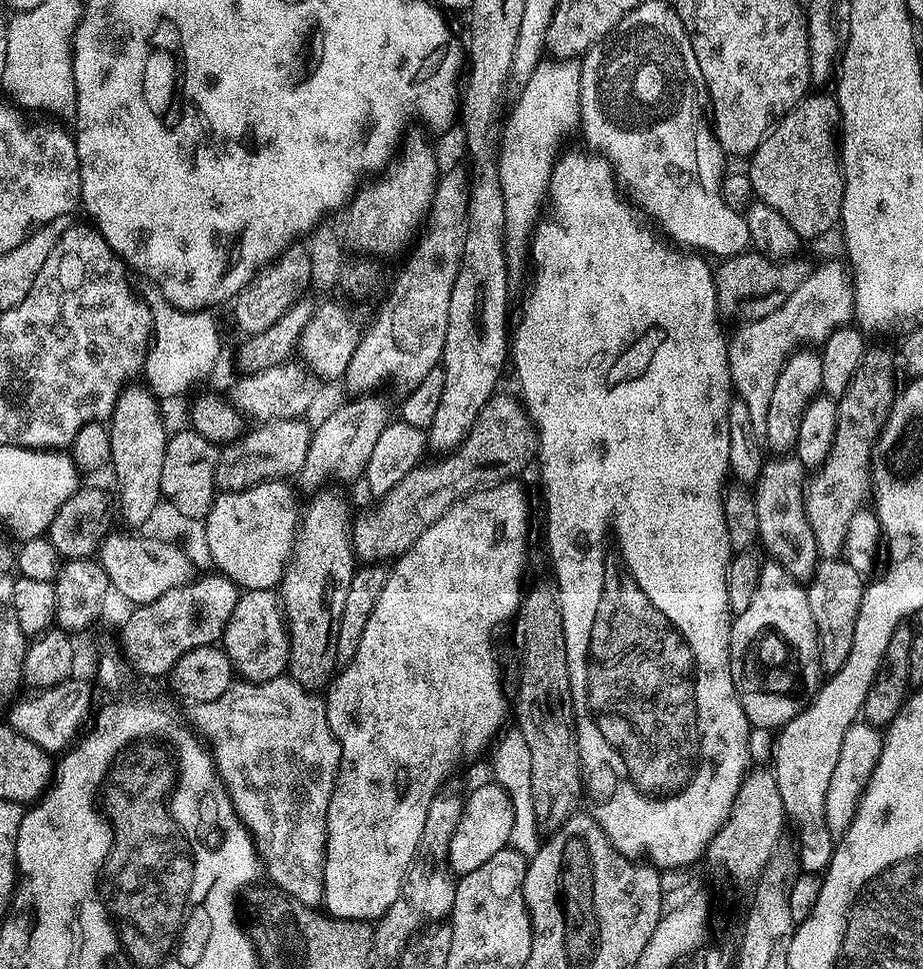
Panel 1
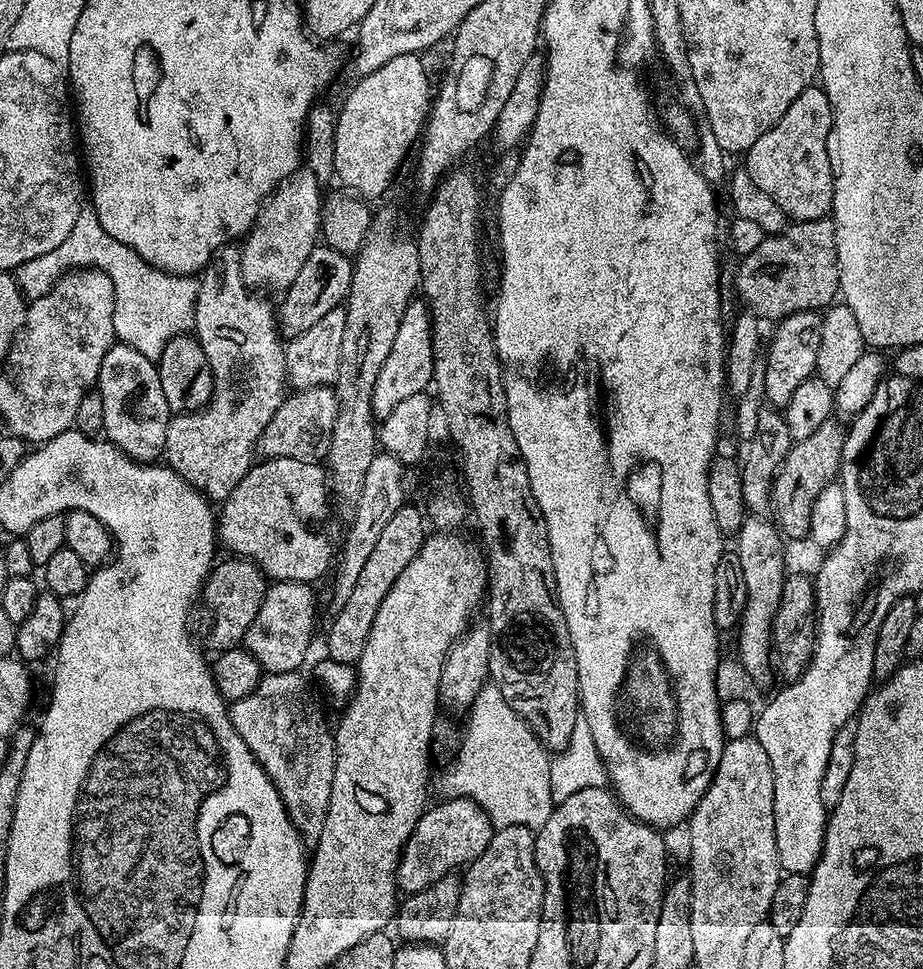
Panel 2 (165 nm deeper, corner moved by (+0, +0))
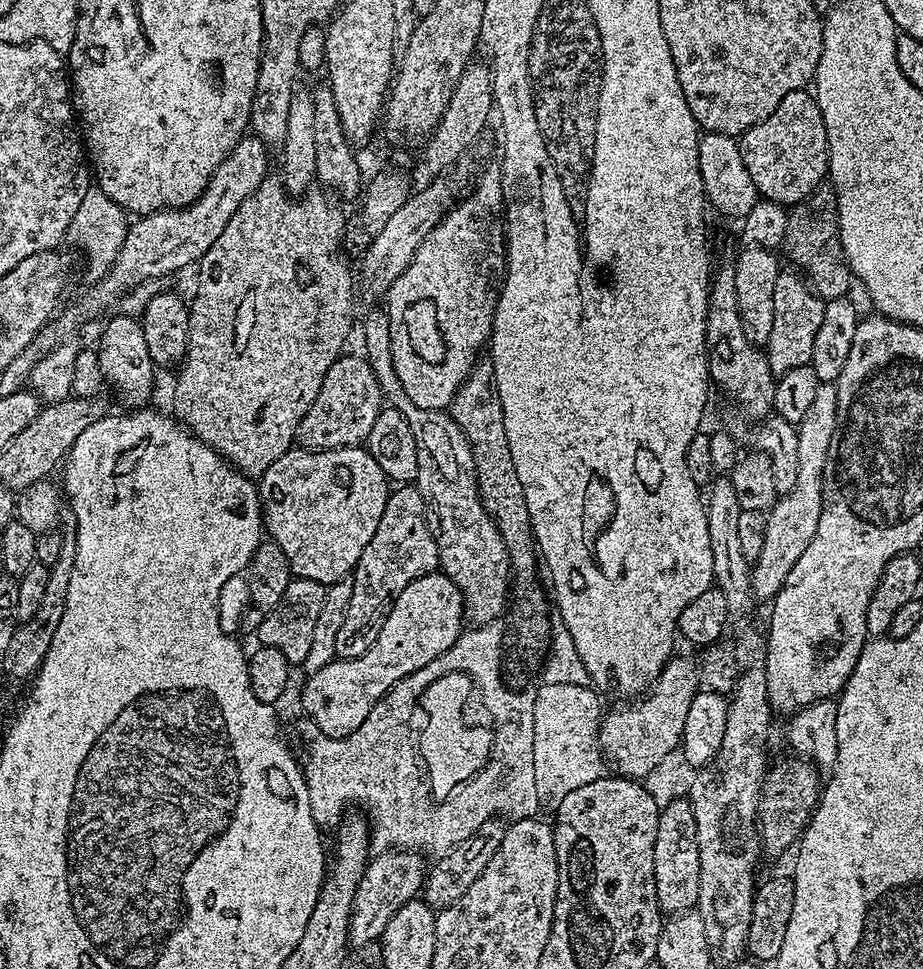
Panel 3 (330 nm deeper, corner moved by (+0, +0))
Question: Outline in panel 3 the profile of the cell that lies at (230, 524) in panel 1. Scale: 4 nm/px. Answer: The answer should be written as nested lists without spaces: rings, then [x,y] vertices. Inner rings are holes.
[[[296,446],[282,454],[274,466],[258,477],[258,487],[265,533],[274,543],[282,546],[282,554],[286,554],[286,562],[290,562],[293,577],[327,586],[351,577],[358,558],[362,558],[362,550],[366,550],[370,538],[374,538],[374,530],[378,530],[378,522],[382,522],[390,481],[382,466],[374,462],[367,447],[313,450]]]

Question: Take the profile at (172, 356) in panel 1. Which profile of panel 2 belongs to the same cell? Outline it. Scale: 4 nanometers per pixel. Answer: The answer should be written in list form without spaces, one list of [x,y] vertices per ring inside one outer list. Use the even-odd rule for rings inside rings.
[[[99,230],[71,232],[59,246],[50,250],[50,254],[38,254],[38,258],[30,258],[30,262],[22,262],[22,266],[15,268],[14,275],[25,301],[31,302],[42,298],[65,272],[78,268],[96,268],[108,275],[114,286],[114,334],[119,343],[134,346],[138,354],[159,361],[170,338],[195,329],[199,279],[171,276],[169,272],[158,270],[147,264],[133,248]]]

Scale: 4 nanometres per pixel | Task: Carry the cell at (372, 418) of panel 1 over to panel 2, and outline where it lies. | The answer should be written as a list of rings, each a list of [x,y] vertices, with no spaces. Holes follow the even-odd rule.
[[[413,302],[402,314],[398,335],[394,338],[394,350],[382,362],[382,374],[374,382],[372,391],[372,415],[383,418],[406,398],[425,391],[433,383],[432,378],[432,317],[423,303]]]

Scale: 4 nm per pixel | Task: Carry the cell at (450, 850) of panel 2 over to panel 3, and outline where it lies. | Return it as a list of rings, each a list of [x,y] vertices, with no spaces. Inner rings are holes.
[[[389,850],[376,852],[364,867],[362,882],[354,894],[354,906],[350,914],[348,942],[353,949],[375,945],[386,930],[386,922],[406,906],[406,902],[417,899],[424,887],[426,860],[419,852]]]

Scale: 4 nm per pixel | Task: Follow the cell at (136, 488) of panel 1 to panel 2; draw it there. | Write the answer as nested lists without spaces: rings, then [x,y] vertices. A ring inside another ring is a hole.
[[[119,342],[112,345],[112,348],[106,354],[106,358],[102,358],[102,370],[96,379],[98,391],[102,394],[102,422],[104,423],[103,435],[106,437],[108,443],[113,444],[118,450],[122,450],[122,454],[126,454],[131,460],[137,460],[139,464],[151,464],[159,461],[164,454],[164,447],[166,446],[166,430],[168,423],[172,421],[173,412],[168,409],[166,402],[166,394],[162,394],[162,378],[160,377],[160,370],[157,361],[146,358],[146,354],[138,354],[138,350],[134,350],[134,346],[126,346]]]

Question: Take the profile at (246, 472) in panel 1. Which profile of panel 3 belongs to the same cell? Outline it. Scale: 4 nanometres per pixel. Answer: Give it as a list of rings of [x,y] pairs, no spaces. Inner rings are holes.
[[[341,354],[330,370],[326,370],[326,378],[322,378],[322,390],[318,390],[318,398],[310,402],[310,410],[306,410],[300,423],[299,447],[313,450],[350,448],[367,441],[370,426],[374,426],[374,418],[378,418],[382,407],[382,395],[374,370],[365,357],[360,354],[348,355]]]

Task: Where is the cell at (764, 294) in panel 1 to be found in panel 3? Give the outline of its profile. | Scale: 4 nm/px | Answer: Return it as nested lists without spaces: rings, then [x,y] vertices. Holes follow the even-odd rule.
[[[831,183],[821,184],[801,204],[795,205],[789,211],[786,238],[782,248],[783,251],[788,251],[789,258],[797,264],[793,265],[803,273],[821,300],[827,302],[851,293],[854,277],[846,262],[846,254],[842,250],[838,226],[838,202],[836,190]]]

